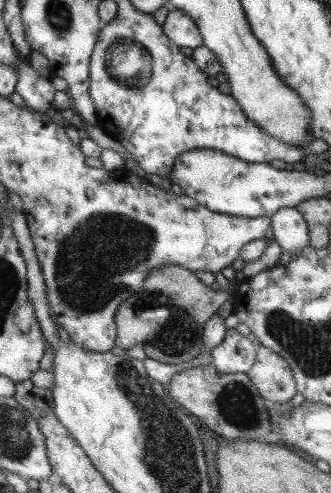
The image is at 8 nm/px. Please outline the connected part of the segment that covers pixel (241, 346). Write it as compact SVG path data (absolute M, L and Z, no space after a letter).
M228 328L222 344L210 352L211 364L222 374L247 374L255 363L258 349L259 346L254 346L247 336L239 333L236 328Z

